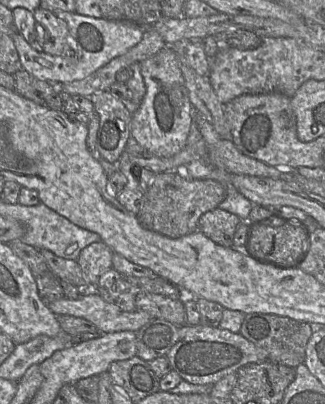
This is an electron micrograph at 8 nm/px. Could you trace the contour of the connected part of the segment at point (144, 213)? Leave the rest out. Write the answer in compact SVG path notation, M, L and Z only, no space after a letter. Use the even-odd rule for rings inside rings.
M182 172L155 174L137 218L143 228L176 239L196 231L201 216L218 208L225 198L226 188L218 181L191 179Z

